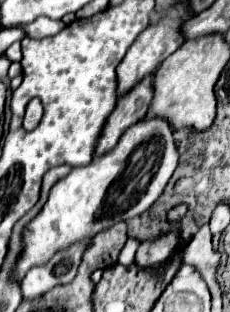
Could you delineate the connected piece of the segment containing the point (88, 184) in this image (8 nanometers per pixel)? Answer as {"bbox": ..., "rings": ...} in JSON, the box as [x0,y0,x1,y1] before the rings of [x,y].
{"bbox":[16,118,178,280],"rings":[[[142,118],[120,136],[114,150],[94,158],[88,166],[72,168],[66,178],[56,182],[42,212],[24,230],[24,252],[16,268],[18,280],[26,274],[26,268],[44,264],[54,252],[82,238],[92,238],[114,222],[146,212],[158,200],[178,166],[172,134],[174,130],[166,118]]]}

